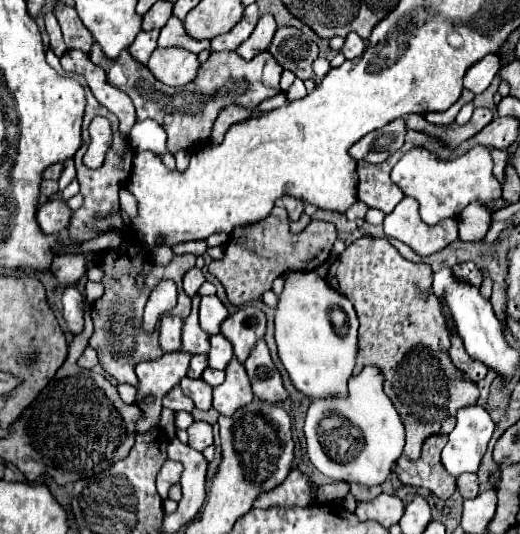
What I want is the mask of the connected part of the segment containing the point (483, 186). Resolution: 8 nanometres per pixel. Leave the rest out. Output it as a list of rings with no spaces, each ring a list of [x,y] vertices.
[[[481,145],[473,147],[469,153],[453,161],[439,161],[421,147],[411,149],[393,167],[391,179],[403,189],[405,195],[419,201],[421,219],[429,225],[439,223],[439,219],[459,215],[465,205],[473,201],[485,201],[485,205],[489,205],[489,201],[501,199],[501,183],[497,181],[497,177],[493,177],[493,159],[489,155],[489,149]]]

